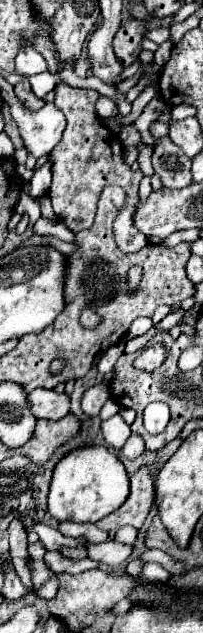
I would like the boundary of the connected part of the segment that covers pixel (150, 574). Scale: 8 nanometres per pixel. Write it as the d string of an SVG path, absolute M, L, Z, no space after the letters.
M146 562L143 566L142 575L145 579L153 581L165 581L171 577L171 574L157 563Z

